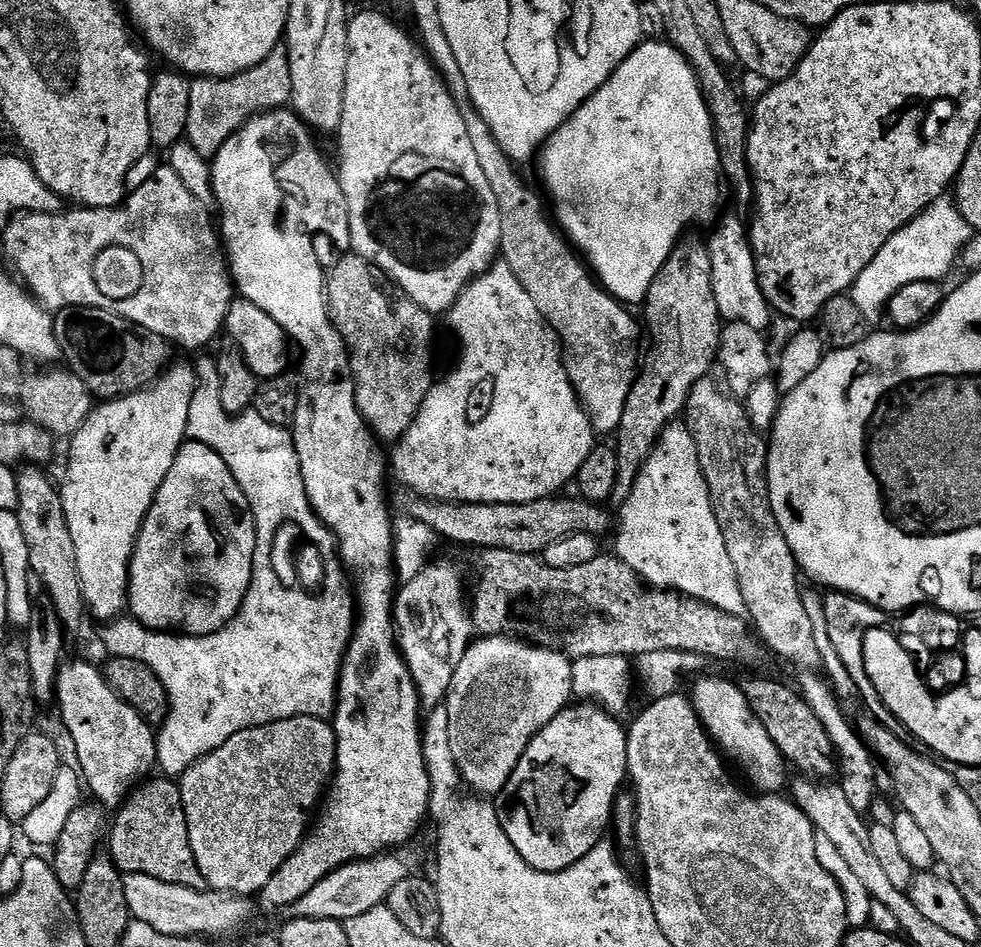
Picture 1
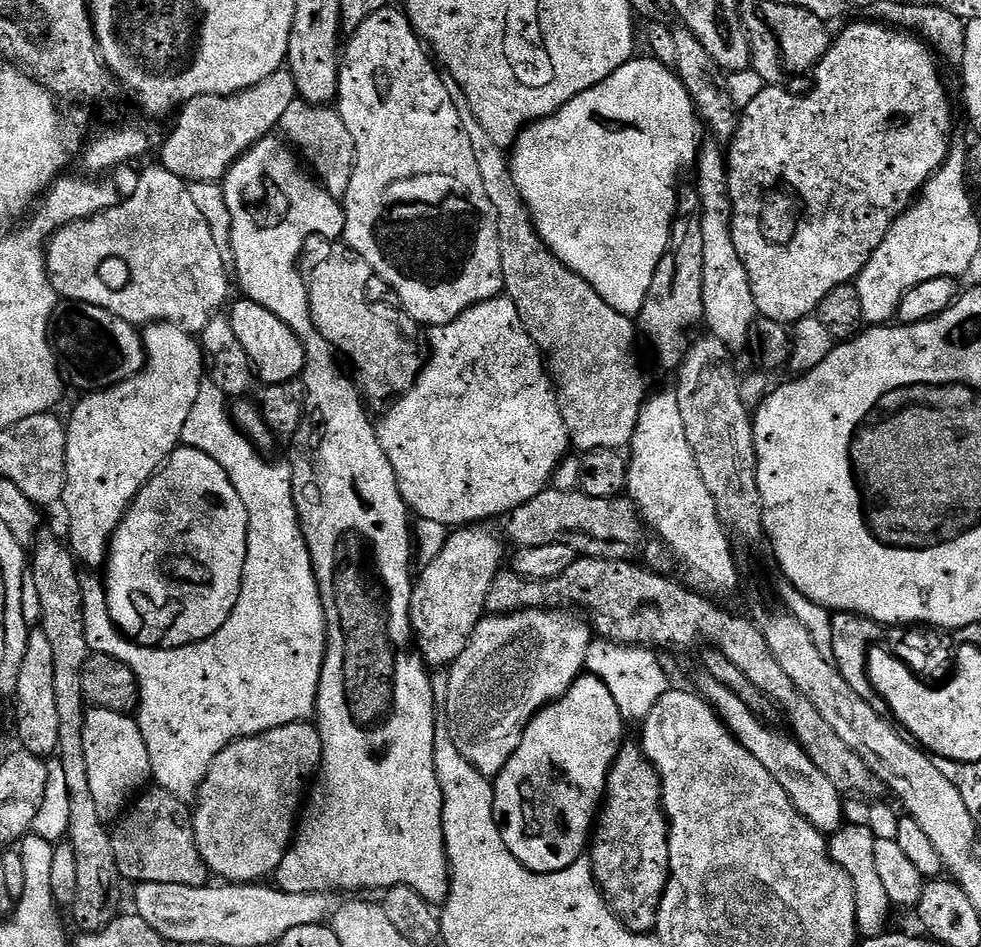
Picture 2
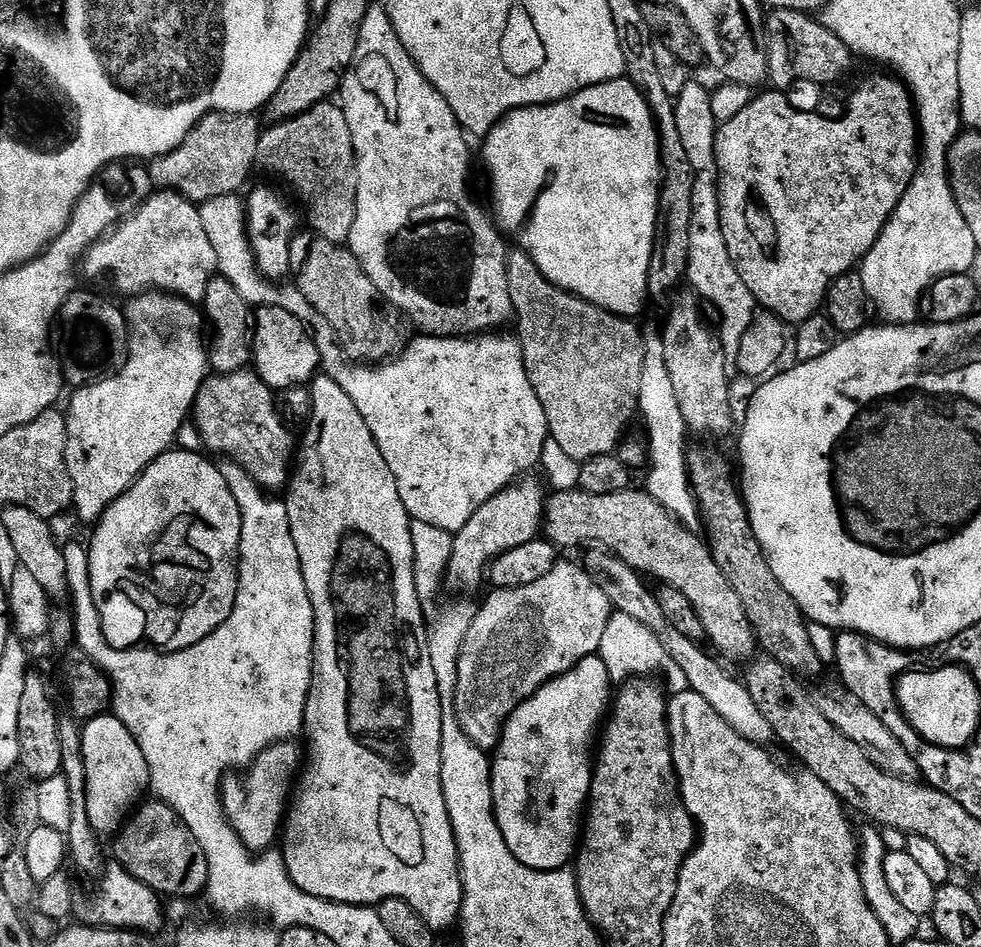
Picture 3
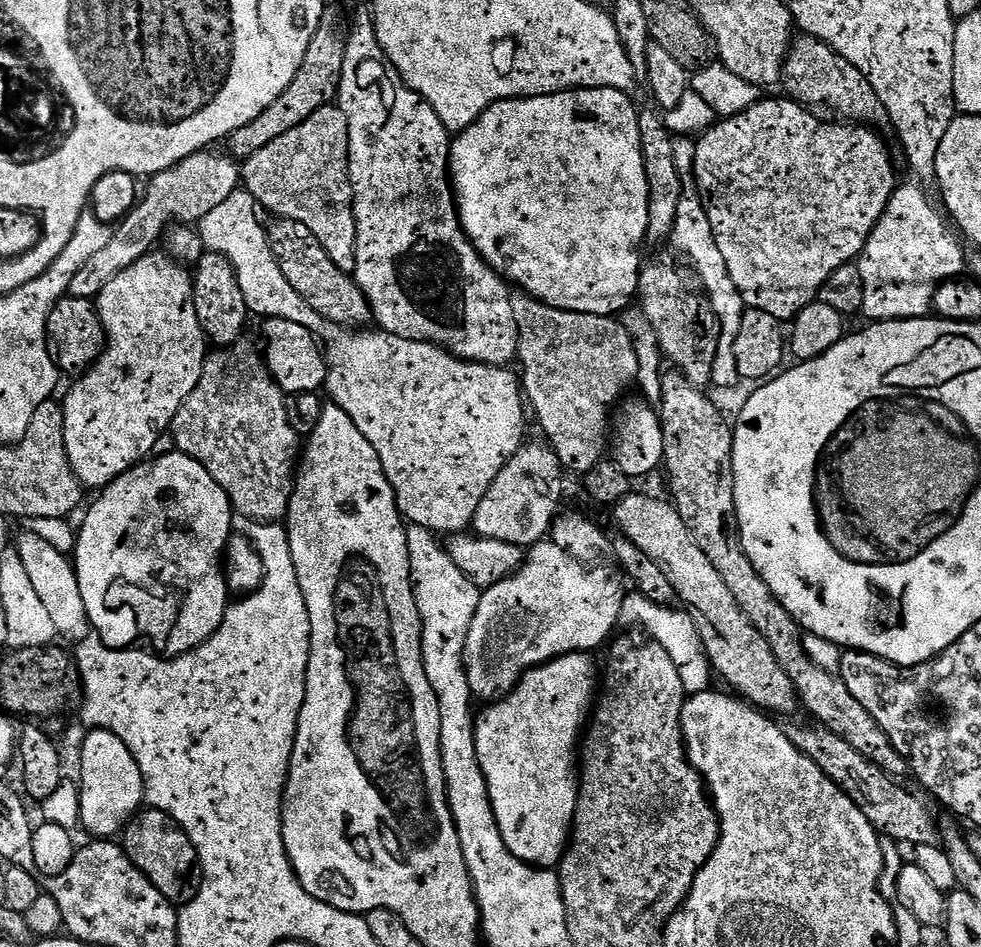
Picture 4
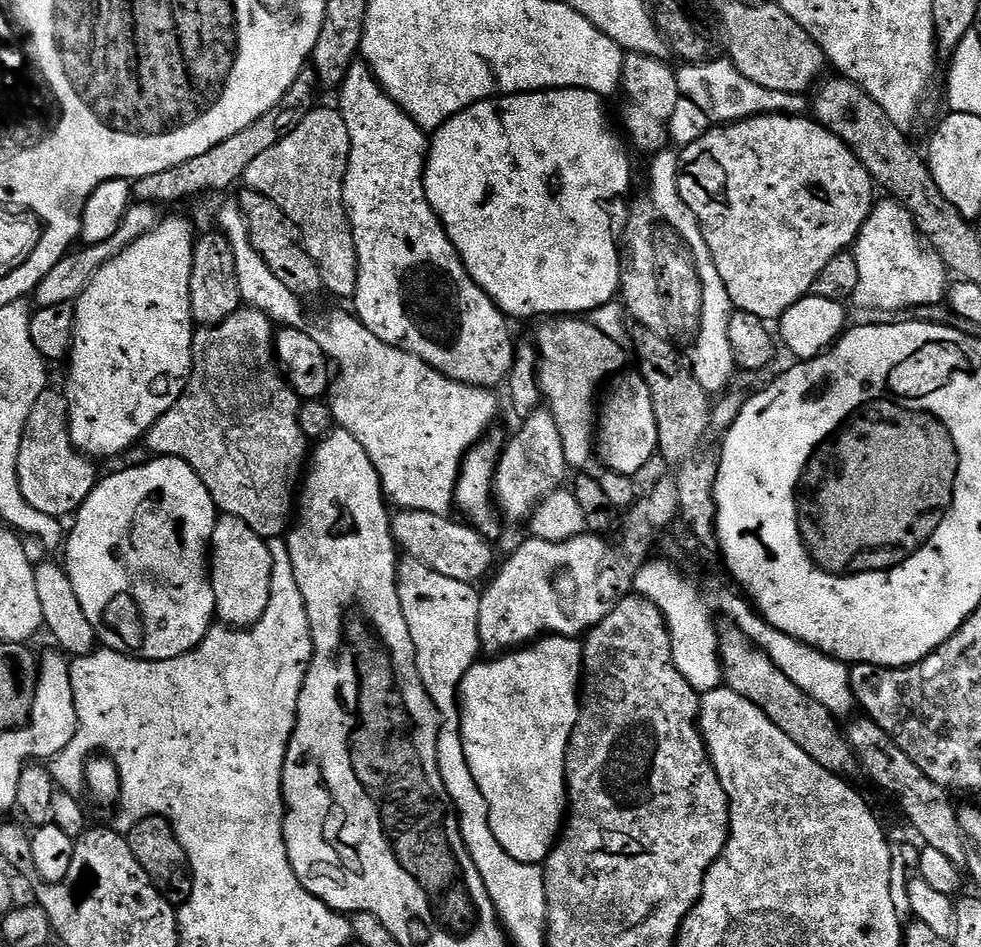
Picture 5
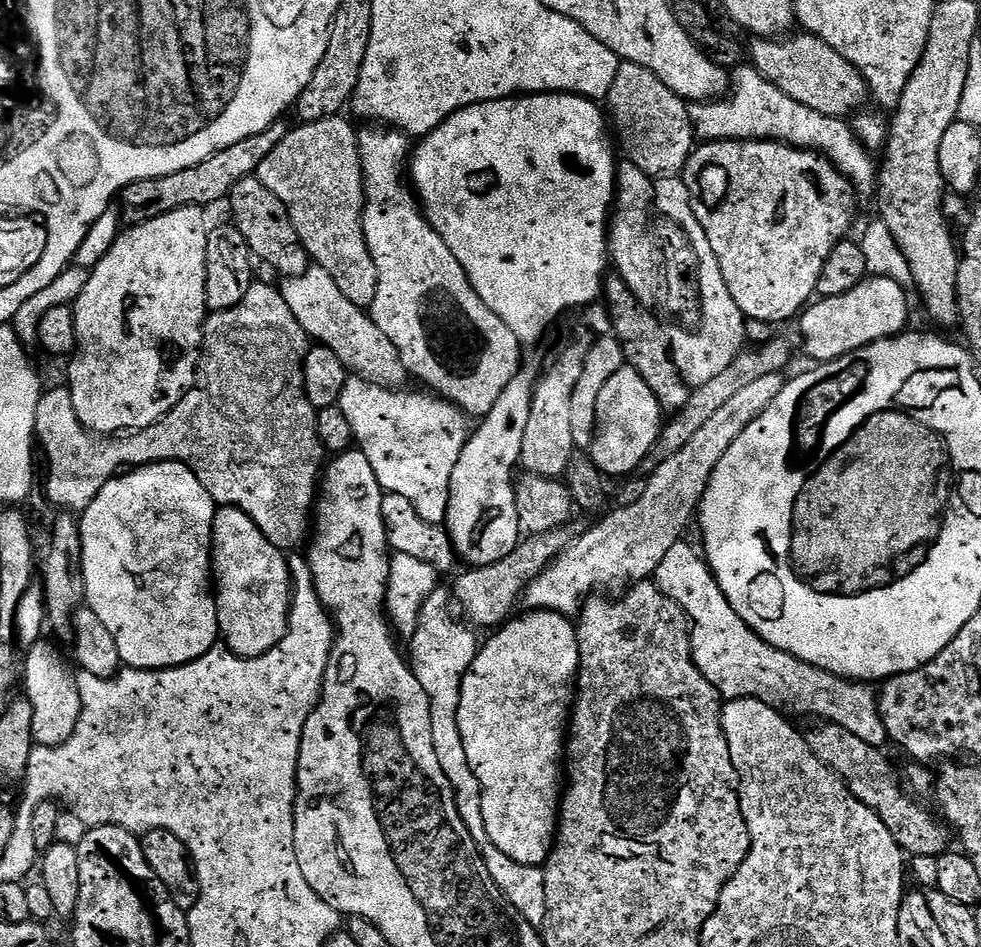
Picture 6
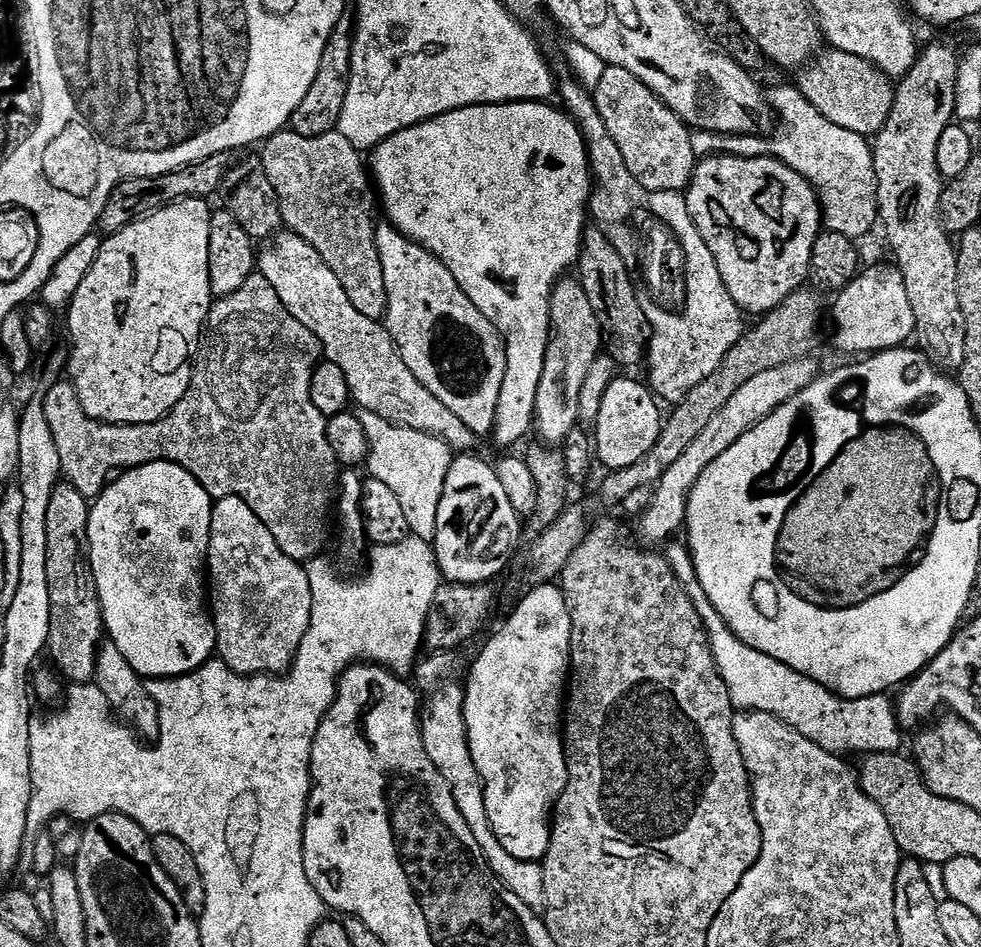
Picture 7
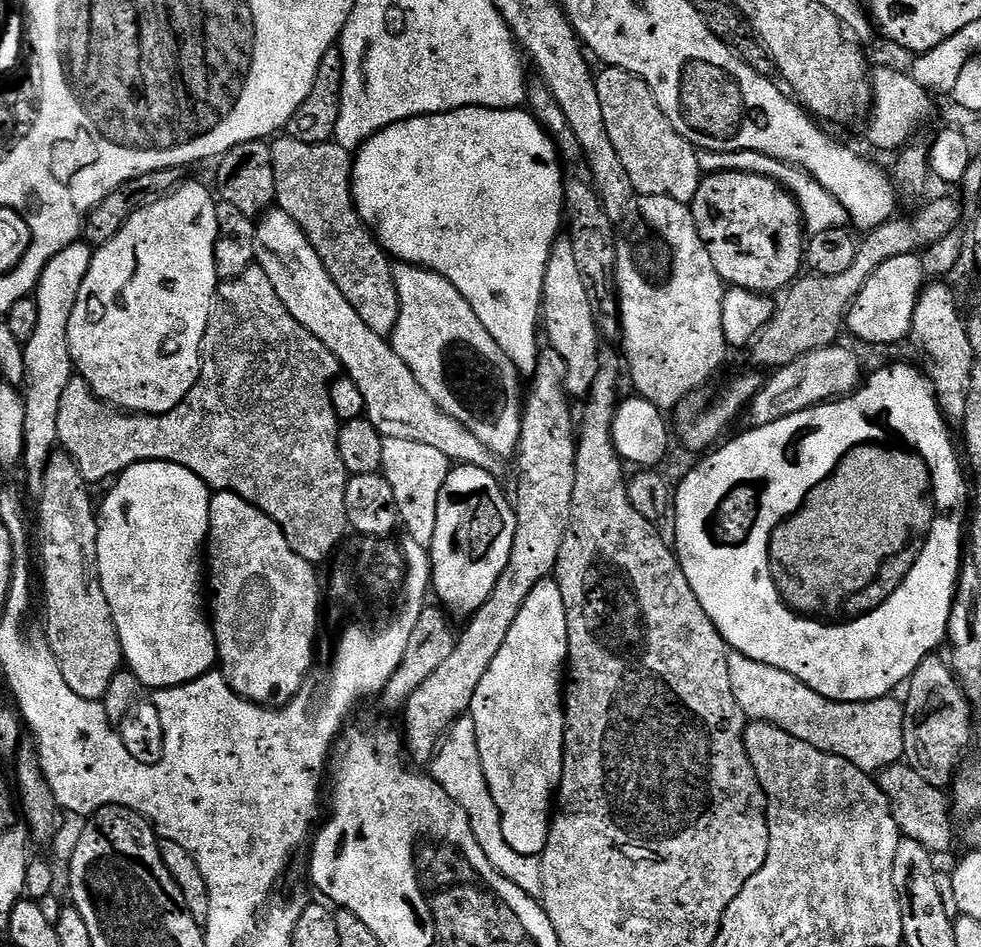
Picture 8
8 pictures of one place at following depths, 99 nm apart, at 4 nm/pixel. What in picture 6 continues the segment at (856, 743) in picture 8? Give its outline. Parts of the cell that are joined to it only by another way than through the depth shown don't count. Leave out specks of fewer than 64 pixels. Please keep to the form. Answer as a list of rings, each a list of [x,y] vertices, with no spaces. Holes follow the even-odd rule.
[[[682,539],[668,551],[666,558],[662,558],[658,566],[654,582],[669,598],[682,606],[682,610],[691,621],[692,657],[698,670],[702,670],[706,682],[713,684],[725,701],[754,698],[788,714],[801,712],[804,716],[816,716],[812,718],[842,726],[850,730],[850,734],[862,738],[862,742],[870,742],[870,746],[875,748],[884,748],[889,743],[889,739],[886,726],[882,722],[877,689],[871,683],[843,680],[840,676],[830,674],[818,666],[810,666],[794,658],[794,654],[786,654],[786,650],[778,650],[765,642],[761,636],[754,634],[754,630],[750,630],[750,626],[746,626],[746,622],[738,618],[726,594],[722,594],[716,576],[712,573],[712,567],[704,559],[701,549],[697,545],[695,548],[694,545],[688,543],[687,539]]]

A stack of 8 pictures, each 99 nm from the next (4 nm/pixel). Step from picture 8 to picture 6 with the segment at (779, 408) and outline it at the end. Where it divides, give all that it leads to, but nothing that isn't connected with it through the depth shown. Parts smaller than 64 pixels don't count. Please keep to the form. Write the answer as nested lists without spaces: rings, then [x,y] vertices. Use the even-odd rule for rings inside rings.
[[[781,373],[765,374],[763,378],[758,378],[754,383],[742,389],[735,398],[730,398],[730,402],[725,402],[710,417],[710,422],[706,422],[706,426],[702,426],[702,430],[698,430],[698,434],[694,434],[694,438],[690,438],[690,442],[686,442],[686,446],[682,446],[682,450],[678,450],[676,456],[666,458],[666,462],[651,469],[650,475],[647,477],[646,494],[642,494],[640,501],[634,502],[634,506],[613,507],[613,512],[605,520],[598,521],[589,532],[584,532],[581,536],[579,533],[566,551],[550,567],[538,578],[534,578],[534,582],[530,582],[530,586],[524,591],[522,597],[523,607],[537,612],[557,612],[572,618],[584,607],[586,598],[604,590],[600,588],[608,588],[611,584],[631,586],[655,577],[662,558],[666,558],[668,551],[678,541],[685,539],[686,533],[684,531],[687,530],[688,523],[691,520],[693,523],[694,517],[697,515],[700,502],[704,498],[704,491],[708,488],[710,478],[714,474],[722,454],[726,454],[726,450],[730,450],[730,446],[734,446],[738,434],[742,434],[742,430],[746,430],[746,426],[750,426],[750,422],[754,422],[754,418],[762,415],[766,406],[770,406],[770,402],[774,402],[774,398],[778,398],[778,394],[782,394],[785,383],[785,377]]]

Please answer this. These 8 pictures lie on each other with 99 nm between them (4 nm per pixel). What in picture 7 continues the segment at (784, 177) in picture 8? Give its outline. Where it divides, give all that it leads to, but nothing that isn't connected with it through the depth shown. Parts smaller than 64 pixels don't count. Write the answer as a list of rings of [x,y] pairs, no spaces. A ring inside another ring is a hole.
[[[795,85],[770,88],[766,95],[777,120],[777,126],[770,135],[732,136],[693,131],[690,146],[694,154],[698,158],[732,155],[738,158],[773,156],[780,159],[812,183],[821,199],[821,221],[827,231],[845,234],[854,241],[862,240],[874,226],[877,227],[879,219],[878,174],[875,173],[869,139],[823,117]]]

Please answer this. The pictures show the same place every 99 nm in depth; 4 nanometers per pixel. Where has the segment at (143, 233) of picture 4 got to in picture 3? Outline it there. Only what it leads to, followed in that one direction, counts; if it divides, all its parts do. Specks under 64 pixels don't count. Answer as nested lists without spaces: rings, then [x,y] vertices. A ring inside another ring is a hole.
[[[212,112],[209,116],[203,116],[173,152],[157,156],[147,165],[153,185],[178,192],[193,202],[239,193],[252,168],[257,167],[256,155],[262,124],[256,119],[252,114],[231,116],[225,112]]]

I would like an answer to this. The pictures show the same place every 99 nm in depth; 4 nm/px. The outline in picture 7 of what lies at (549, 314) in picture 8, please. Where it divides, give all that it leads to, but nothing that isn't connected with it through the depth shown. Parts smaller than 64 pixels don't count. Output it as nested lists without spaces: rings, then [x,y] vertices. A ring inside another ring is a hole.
[[[565,278],[554,286],[550,294],[550,322],[552,334],[546,350],[546,362],[542,366],[542,382],[538,382],[538,398],[536,399],[536,418],[534,421],[535,435],[540,435],[545,445],[560,446],[570,430],[574,430],[580,424],[580,411],[578,410],[578,398],[582,394],[582,386],[586,383],[586,377],[590,374],[590,366],[594,366],[596,359],[602,354],[604,336],[600,333],[598,314],[594,314],[590,306],[590,297],[580,285],[579,279]]]

